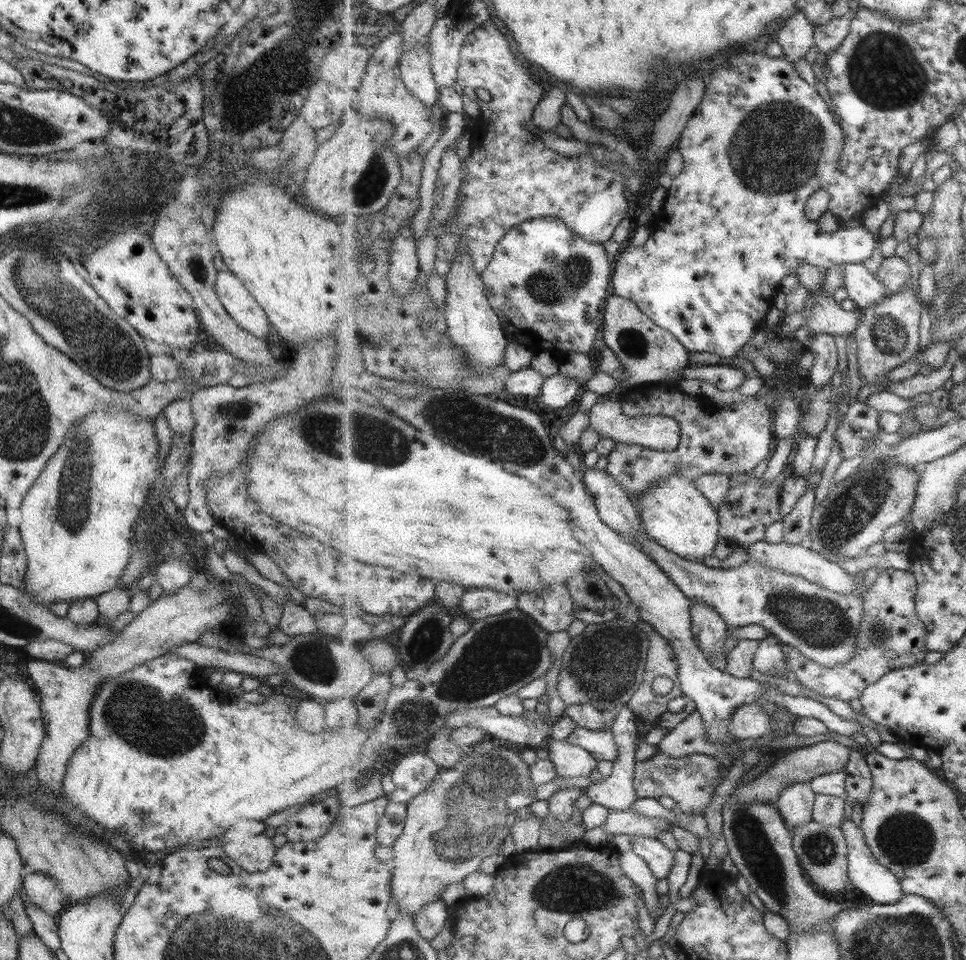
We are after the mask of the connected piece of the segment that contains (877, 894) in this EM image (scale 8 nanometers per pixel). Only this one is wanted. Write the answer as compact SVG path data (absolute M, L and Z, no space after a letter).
M847 812L843 818L843 825L841 827L849 842L849 875L854 886L861 891L865 899L873 903L896 904L900 902L907 895L903 889L903 884L900 882L900 878L878 860L878 857L874 854L866 840L865 830L852 820L850 812Z

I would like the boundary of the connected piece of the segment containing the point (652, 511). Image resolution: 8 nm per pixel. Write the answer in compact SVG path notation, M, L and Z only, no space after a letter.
M682 475L664 477L637 498L637 506L646 523L645 532L655 542L691 561L715 556L716 546L722 542L722 519L695 480Z

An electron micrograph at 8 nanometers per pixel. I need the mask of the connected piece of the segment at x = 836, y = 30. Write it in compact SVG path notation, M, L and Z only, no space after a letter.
M853 15L834 17L830 22L815 27L816 43L820 52L829 56L836 52L850 36Z

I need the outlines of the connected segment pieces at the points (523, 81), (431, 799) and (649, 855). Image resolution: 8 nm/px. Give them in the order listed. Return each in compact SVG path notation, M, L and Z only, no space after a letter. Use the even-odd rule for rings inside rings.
M494 20L485 22L468 36L461 57L459 84L465 94L479 103L481 107L479 121L482 122L486 132L484 136L480 136L480 140L476 140L472 155L464 160L464 170L469 175L466 176L469 179L461 189L460 198L463 203L458 206L461 213L444 228L440 238L436 270L445 279L450 275L455 258L462 251L470 251L472 256L475 256L477 271L482 274L493 261L503 238L514 227L532 219L547 216L560 217L588 240L603 243L614 236L622 220L631 218L628 215L630 214L629 191L620 172L604 172L592 155L582 153L582 156L572 158L558 154L548 148L541 138L536 138L529 125L534 121L542 98L545 98L544 86L530 76L524 62L514 54L508 36L498 28ZM480 88L489 91L492 95L491 101L485 102L478 96Z
M487 737L476 744L472 752L464 756L464 758L457 764L457 767L442 771L436 777L436 780L434 780L434 782L426 788L422 794L419 794L416 798L413 798L409 802L409 818L406 830L398 839L394 848L387 853L393 863L395 872L395 878L393 879L392 886L392 888L394 888L394 899L398 902L401 911L408 911L414 916L417 916L417 912L426 907L427 904L435 903L437 900L442 899L444 892L446 892L446 888L448 888L450 884L464 882L467 876L470 876L473 872L481 870L484 861L489 856L499 854L501 852L504 840L506 840L506 838L508 838L508 836L510 836L513 832L513 828L519 819L518 812L520 812L520 809L531 809L532 806L539 801L538 798L536 798L537 784L533 781L532 767L533 765L528 764L528 762L524 762L522 753L513 750L512 748L508 748L508 746L503 746L498 743L498 739Z
M631 835L633 850L636 851L652 867L654 874L660 879L668 878L676 864L676 854L656 837Z

